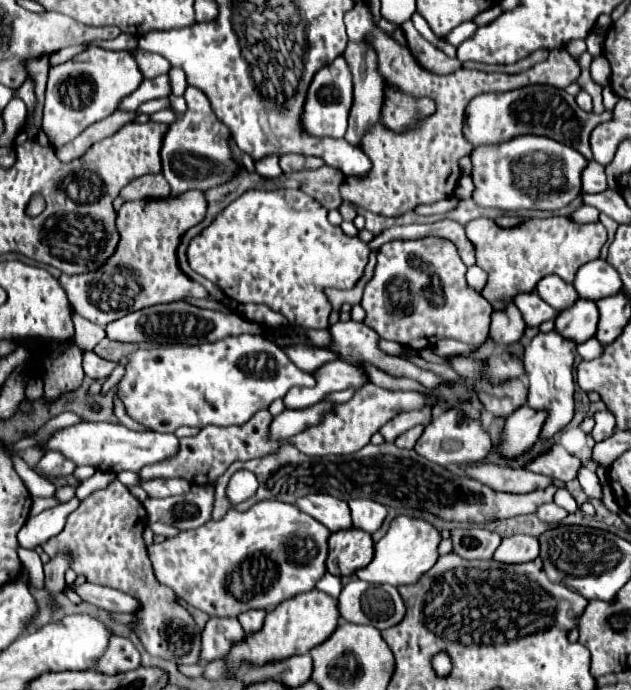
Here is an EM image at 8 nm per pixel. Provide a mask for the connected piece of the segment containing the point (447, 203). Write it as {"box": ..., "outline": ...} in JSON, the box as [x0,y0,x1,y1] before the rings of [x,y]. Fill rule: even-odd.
{"box":[416,196,458,214],"outline":[[[452,196],[452,198],[446,198],[446,200],[440,200],[436,204],[430,204],[430,206],[418,206],[416,214],[446,214],[446,212],[452,212],[456,206],[458,206],[458,196]]]}

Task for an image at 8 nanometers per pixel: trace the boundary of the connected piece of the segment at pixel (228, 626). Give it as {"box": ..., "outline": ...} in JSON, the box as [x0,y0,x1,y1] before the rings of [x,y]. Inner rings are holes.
{"box":[200,618,244,662],"outline":[[[210,618],[202,632],[202,654],[200,660],[210,662],[226,656],[230,642],[244,638],[244,630],[236,618]]]}

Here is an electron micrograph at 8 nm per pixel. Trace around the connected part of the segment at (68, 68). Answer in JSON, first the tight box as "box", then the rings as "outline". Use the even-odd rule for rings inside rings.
{"box":[42,46,142,146],"outline":[[[92,46],[72,60],[50,68],[42,108],[42,130],[50,138],[52,146],[64,146],[90,124],[110,116],[120,98],[134,92],[142,80],[142,70],[138,68],[138,62],[130,50],[114,52]]]}

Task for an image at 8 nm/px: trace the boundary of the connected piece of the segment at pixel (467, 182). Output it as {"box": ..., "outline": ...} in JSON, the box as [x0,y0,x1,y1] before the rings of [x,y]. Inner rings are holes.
{"box":[456,174,474,198],"outline":[[[464,174],[464,176],[460,178],[460,182],[458,182],[458,186],[456,186],[456,194],[458,194],[460,198],[470,198],[470,194],[472,194],[472,190],[474,190],[474,184],[472,184],[472,178]]]}

